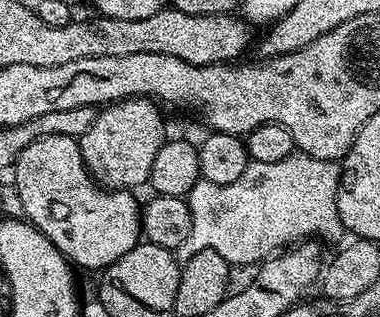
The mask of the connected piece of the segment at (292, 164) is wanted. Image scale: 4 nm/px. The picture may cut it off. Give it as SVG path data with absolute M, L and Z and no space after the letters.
M301 151L277 163L250 161L240 178L230 184L216 184L199 178L187 197L192 213L192 230L188 239L176 251L179 262L185 263L198 251L214 250L231 266L252 265L265 260L276 250L309 239L341 242L346 230L339 217L338 191L341 164L316 159Z

